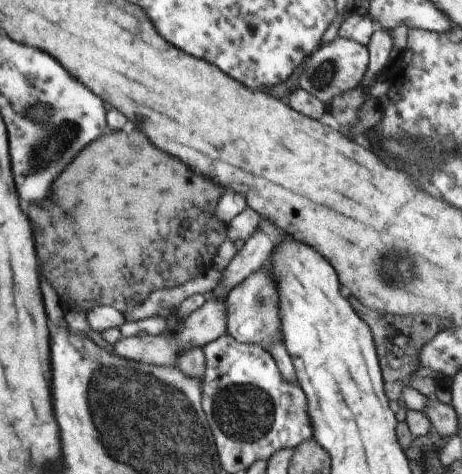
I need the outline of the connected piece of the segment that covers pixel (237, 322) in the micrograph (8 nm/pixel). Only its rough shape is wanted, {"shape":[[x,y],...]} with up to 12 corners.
{"shape":[[269,262],[224,298],[226,332],[265,348],[281,341]]}

